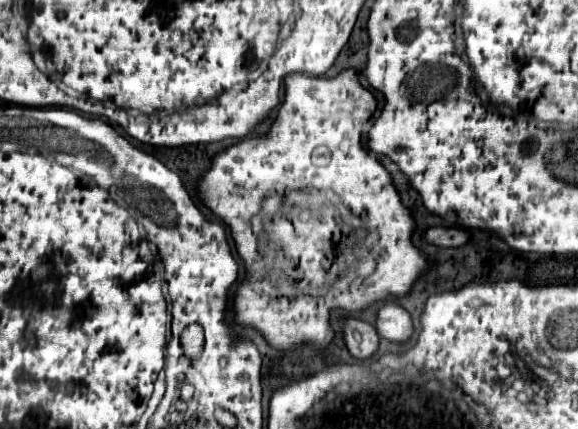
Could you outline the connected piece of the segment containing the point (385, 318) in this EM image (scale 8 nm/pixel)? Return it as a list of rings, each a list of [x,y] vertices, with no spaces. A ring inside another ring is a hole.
[[[387,301],[379,311],[377,311],[377,321],[375,321],[377,333],[389,341],[407,341],[413,333],[413,323],[411,315],[397,303]]]

